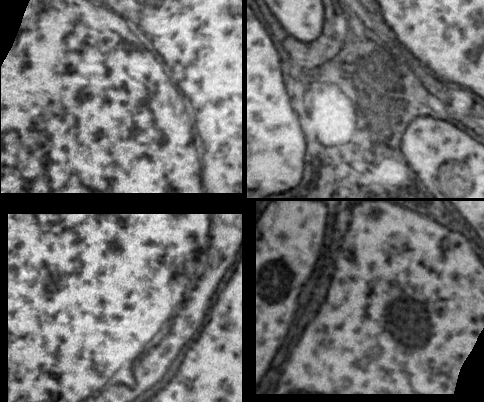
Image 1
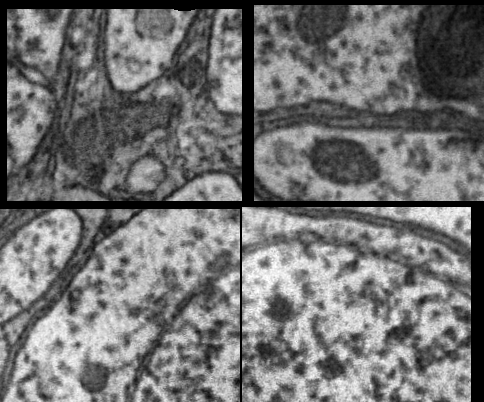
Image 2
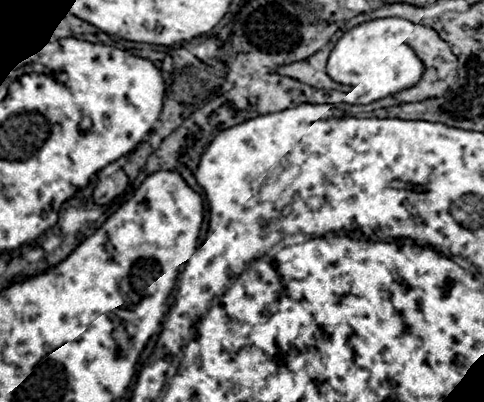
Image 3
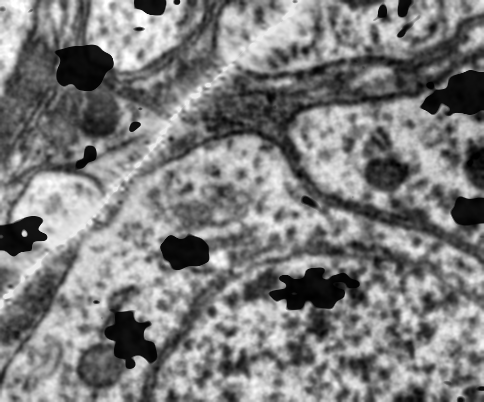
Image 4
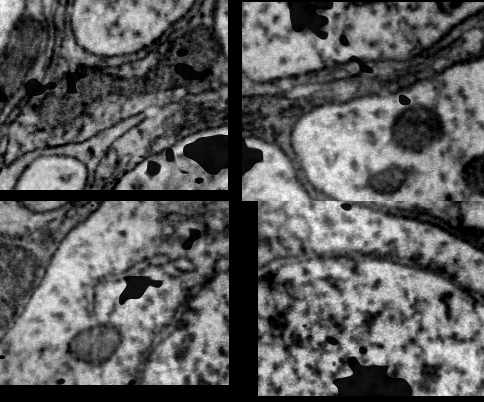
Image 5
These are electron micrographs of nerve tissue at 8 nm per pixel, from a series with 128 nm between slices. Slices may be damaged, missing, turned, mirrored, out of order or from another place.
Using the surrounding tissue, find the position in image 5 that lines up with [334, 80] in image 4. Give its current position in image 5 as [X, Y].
[328, 86]

